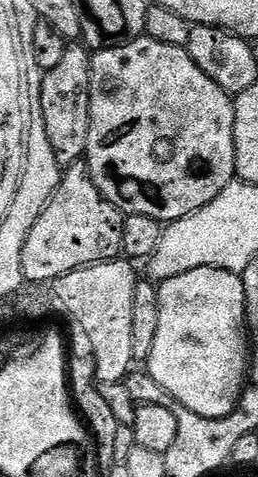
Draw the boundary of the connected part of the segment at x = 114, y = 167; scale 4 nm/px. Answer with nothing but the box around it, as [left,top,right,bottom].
[84,37,236,224]

